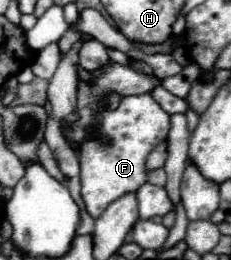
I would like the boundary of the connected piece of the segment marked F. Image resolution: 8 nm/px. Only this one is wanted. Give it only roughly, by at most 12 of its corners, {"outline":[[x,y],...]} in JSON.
{"outline":[[151,93],[123,97],[83,143],[81,197],[99,219],[147,181],[169,133]]}

